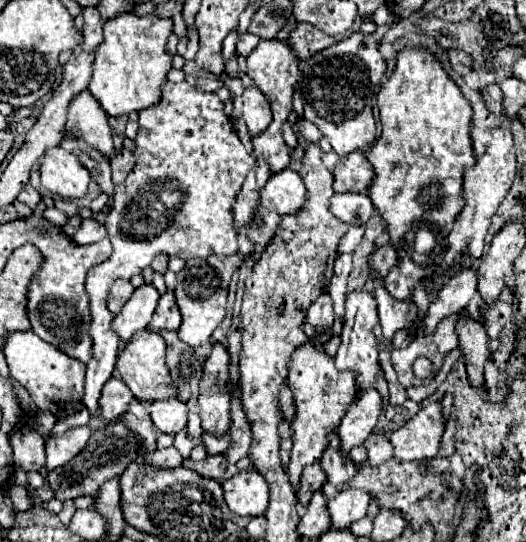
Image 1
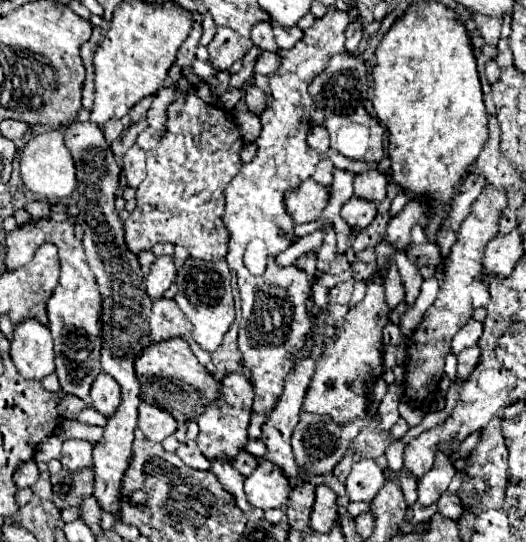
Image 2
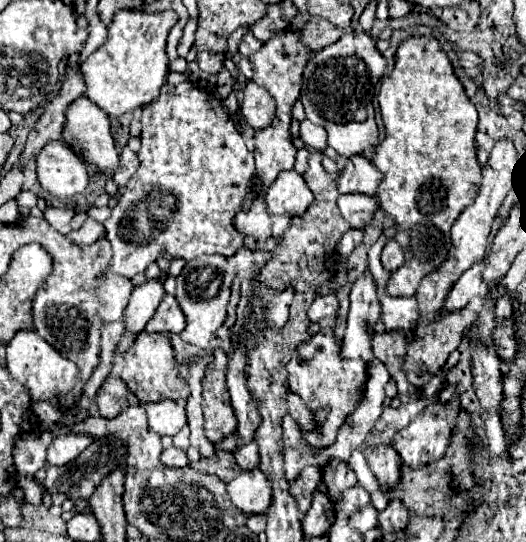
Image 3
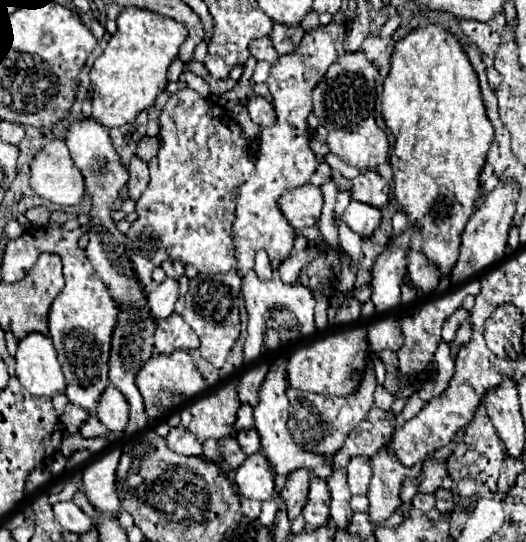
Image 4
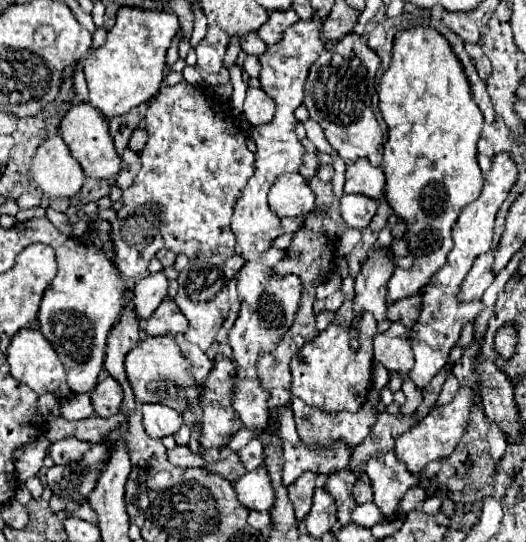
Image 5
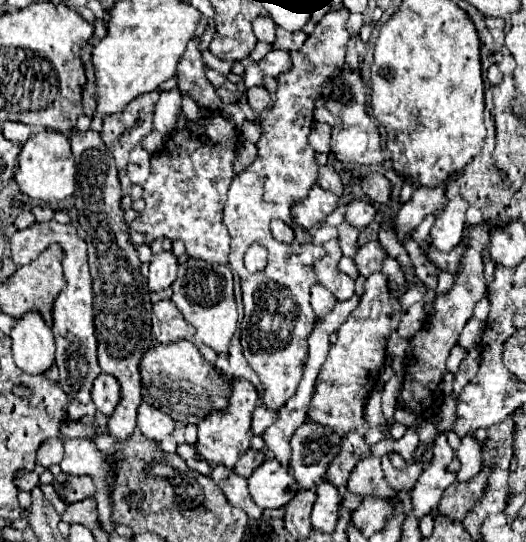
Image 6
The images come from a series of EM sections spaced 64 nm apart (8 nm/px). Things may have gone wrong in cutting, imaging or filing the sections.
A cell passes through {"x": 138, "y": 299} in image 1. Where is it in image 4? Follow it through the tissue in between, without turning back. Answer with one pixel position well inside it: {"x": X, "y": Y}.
{"x": 161, "y": 303}

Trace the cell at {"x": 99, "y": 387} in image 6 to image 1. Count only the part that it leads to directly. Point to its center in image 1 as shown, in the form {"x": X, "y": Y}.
{"x": 116, "y": 396}

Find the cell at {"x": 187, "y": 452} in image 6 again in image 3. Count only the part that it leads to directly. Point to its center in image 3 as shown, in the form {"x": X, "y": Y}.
{"x": 172, "y": 457}

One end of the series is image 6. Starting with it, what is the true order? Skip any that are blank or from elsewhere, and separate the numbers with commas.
6, 2, 4, 5, 3, 1

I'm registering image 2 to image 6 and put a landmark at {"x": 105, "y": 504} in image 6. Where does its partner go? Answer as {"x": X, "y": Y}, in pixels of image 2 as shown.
{"x": 105, "y": 504}

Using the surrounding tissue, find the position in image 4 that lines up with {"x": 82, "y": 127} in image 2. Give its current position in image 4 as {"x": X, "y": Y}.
{"x": 86, "y": 134}

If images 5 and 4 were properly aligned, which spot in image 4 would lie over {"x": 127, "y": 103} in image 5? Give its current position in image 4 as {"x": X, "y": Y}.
{"x": 131, "y": 109}

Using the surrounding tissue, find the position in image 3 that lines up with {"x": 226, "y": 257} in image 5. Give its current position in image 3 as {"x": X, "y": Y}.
{"x": 226, "y": 257}

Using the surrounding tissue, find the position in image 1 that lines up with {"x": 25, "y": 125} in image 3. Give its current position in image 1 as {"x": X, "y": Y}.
{"x": 25, "y": 125}

